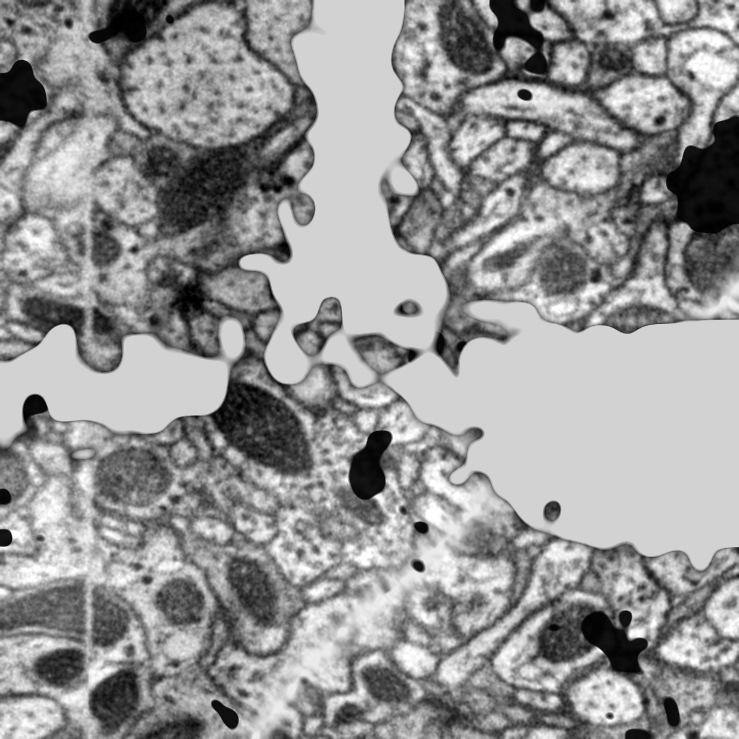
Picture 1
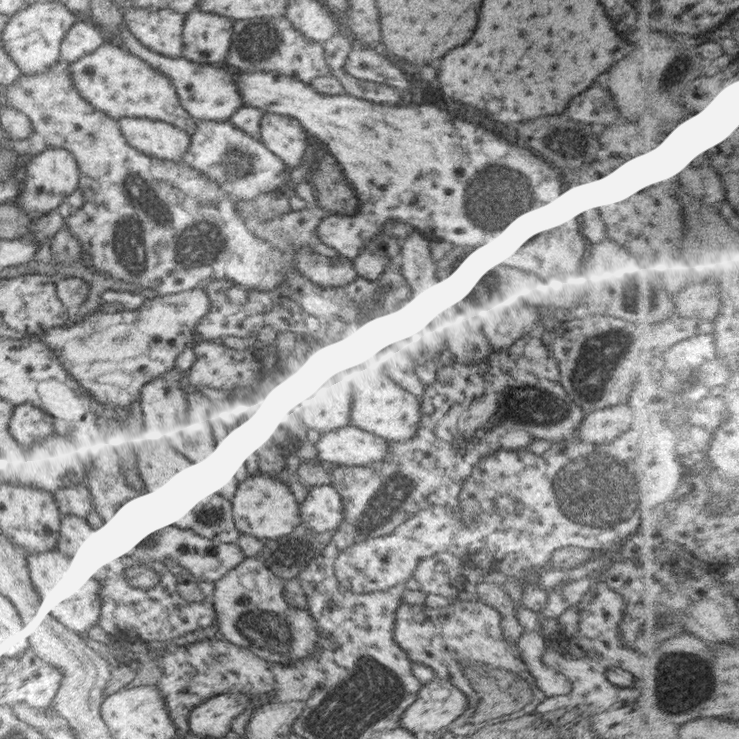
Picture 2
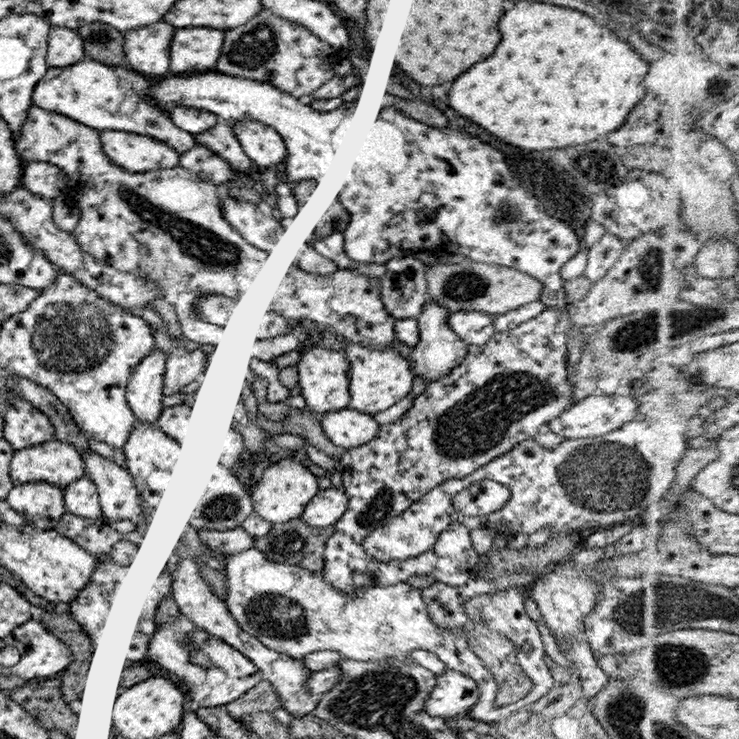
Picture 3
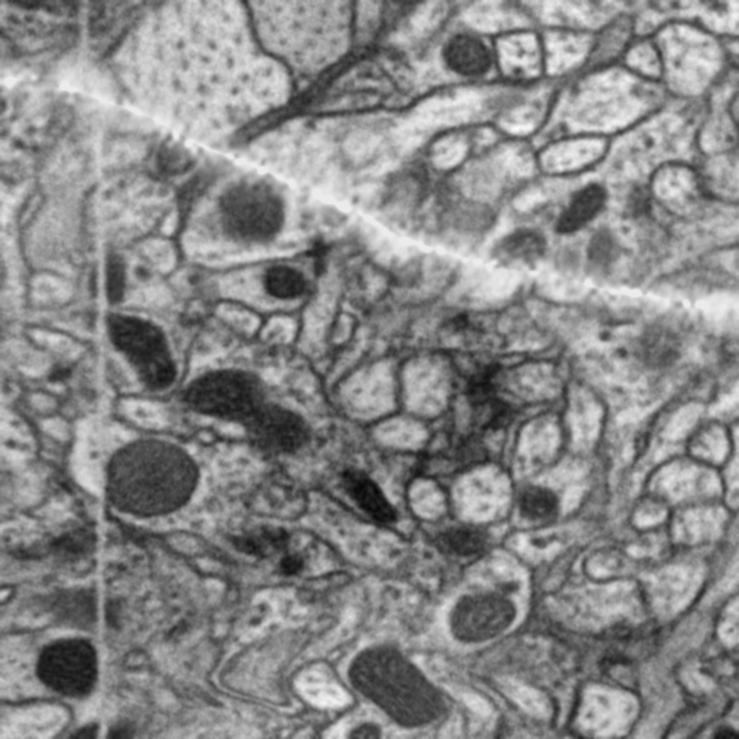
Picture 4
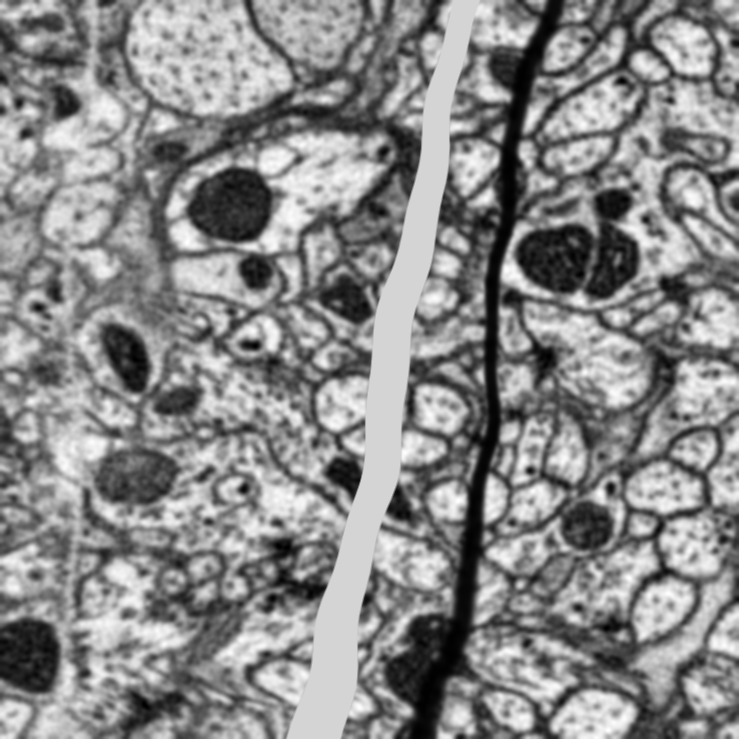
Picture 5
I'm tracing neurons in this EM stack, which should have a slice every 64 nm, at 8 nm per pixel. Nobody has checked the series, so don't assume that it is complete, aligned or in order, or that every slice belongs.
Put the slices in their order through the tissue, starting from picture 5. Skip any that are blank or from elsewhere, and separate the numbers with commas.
5, 2, 4, 3, 1

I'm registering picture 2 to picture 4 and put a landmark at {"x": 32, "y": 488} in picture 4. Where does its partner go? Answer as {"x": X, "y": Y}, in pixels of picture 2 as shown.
{"x": 713, "y": 498}

